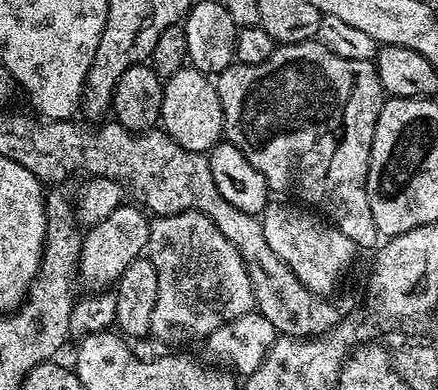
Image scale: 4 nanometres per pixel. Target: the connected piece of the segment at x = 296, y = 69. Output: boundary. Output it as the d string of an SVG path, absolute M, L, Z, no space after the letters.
M314 39L279 45L276 52L270 54L266 62L258 62L258 66L234 62L215 77L214 83L222 102L227 143L238 146L238 150L250 158L254 170L266 178L269 189L276 194L293 192L301 196L305 205L319 210L352 239L357 249L375 249L381 235L378 226L374 226L374 214L370 214L368 163L374 126L386 99L375 63L338 58L338 54L331 52L319 39Z

